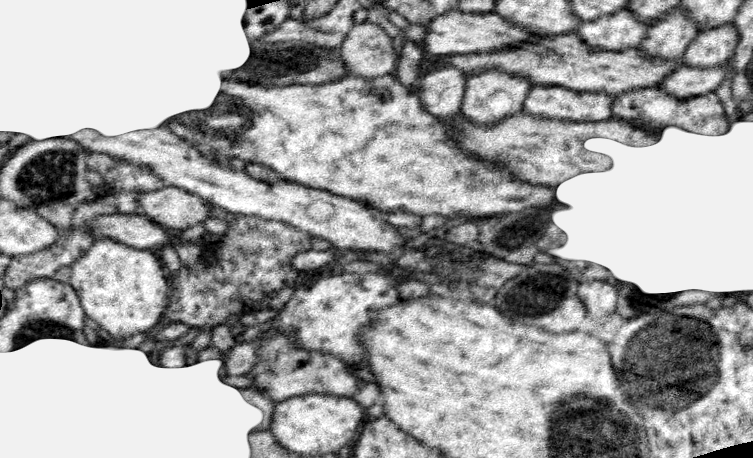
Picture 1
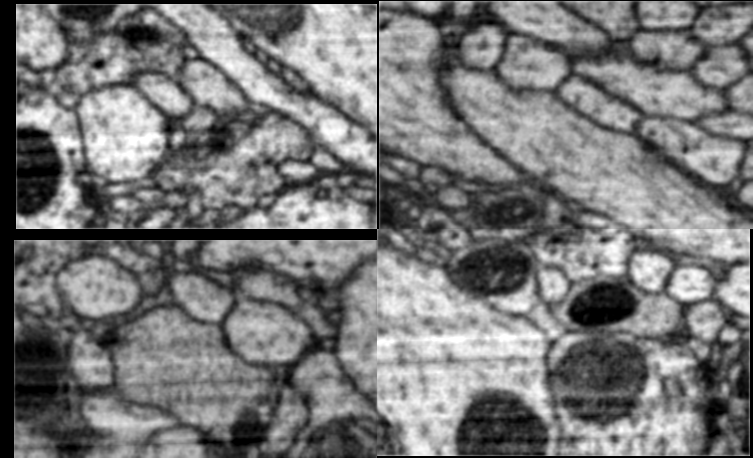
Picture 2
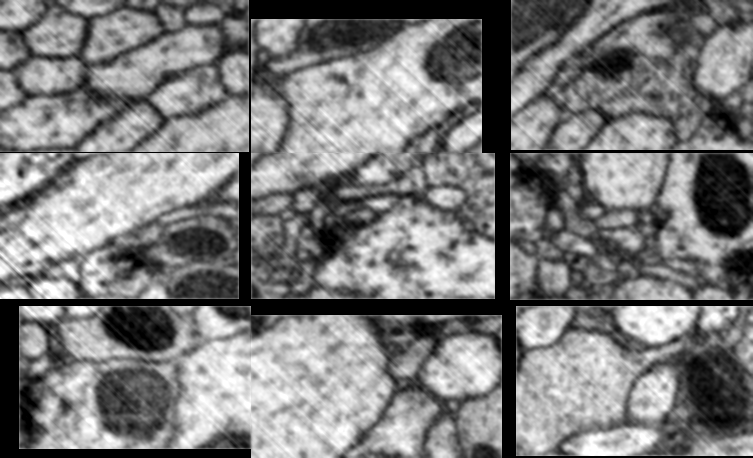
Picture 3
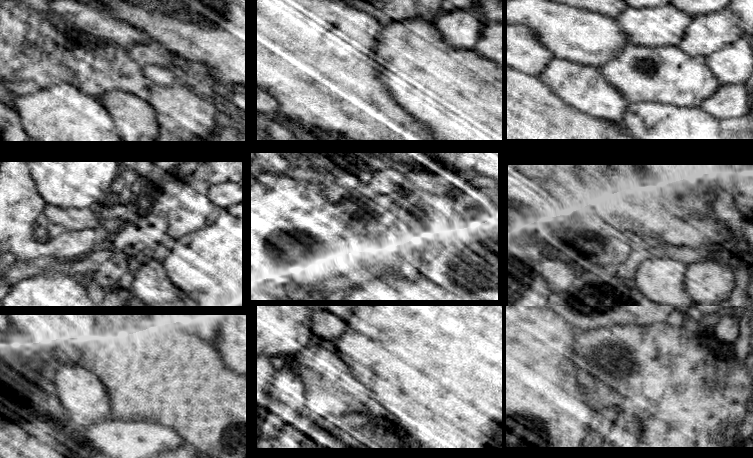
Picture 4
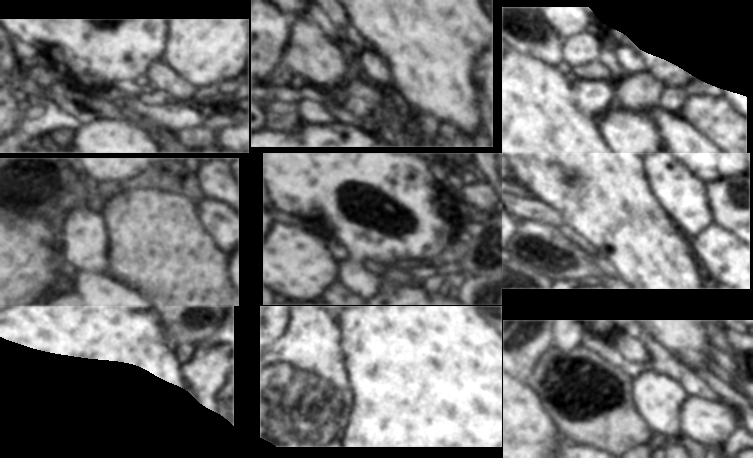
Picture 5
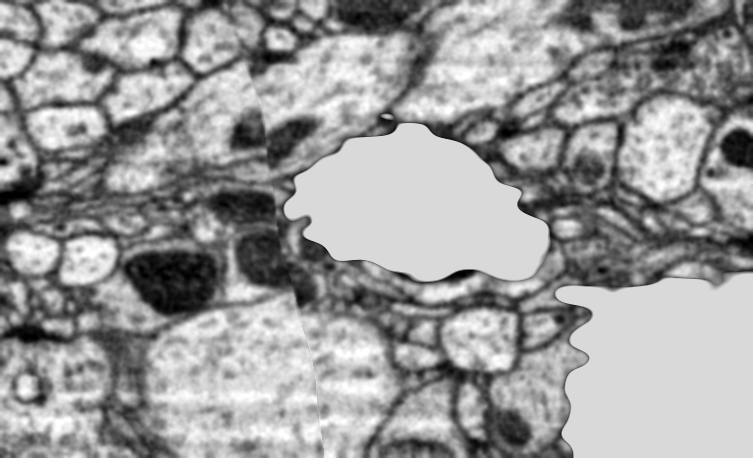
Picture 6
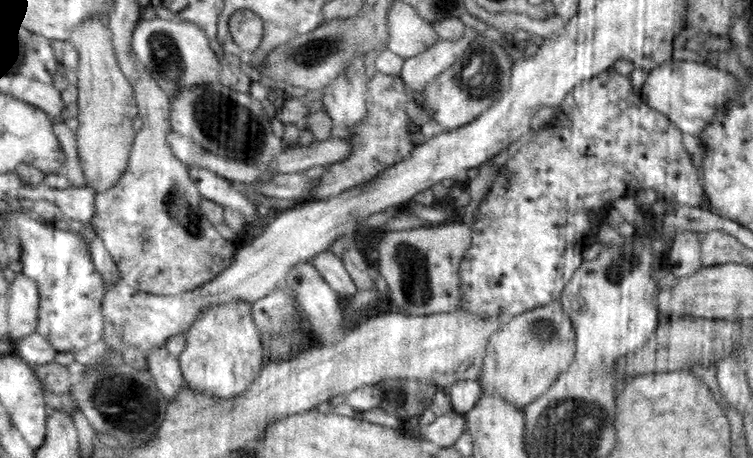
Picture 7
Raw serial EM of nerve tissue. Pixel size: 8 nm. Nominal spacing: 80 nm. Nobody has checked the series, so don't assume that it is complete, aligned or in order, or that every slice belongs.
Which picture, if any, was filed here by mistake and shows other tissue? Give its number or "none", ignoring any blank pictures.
7

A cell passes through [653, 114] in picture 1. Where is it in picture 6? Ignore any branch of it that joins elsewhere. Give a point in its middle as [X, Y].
[56, 126]

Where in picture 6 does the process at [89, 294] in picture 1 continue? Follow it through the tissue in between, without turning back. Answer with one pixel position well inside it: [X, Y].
[661, 141]

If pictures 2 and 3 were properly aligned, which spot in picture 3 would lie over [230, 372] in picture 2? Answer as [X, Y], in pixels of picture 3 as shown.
[521, 398]

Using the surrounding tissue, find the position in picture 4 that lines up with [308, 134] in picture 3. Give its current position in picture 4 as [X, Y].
[370, 80]

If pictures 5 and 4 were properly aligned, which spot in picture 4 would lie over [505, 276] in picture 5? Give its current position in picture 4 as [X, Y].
[483, 247]

